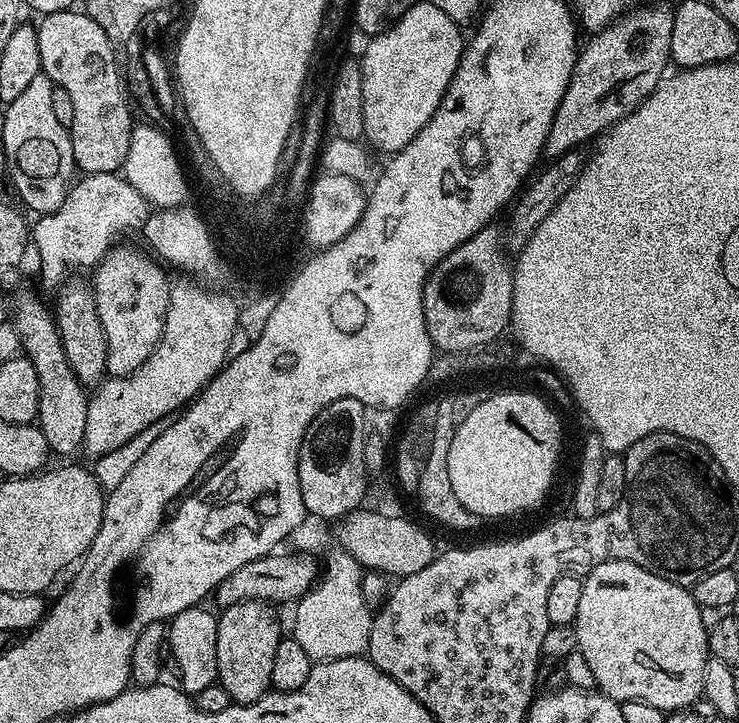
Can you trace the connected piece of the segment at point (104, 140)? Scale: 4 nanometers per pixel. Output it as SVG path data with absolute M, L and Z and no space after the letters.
M83 10L49 12L41 20L44 21L36 28L40 70L52 79L55 87L70 94L74 106L70 135L77 169L89 176L119 173L130 147L134 112L126 91L122 64L116 61L117 49L105 30Z

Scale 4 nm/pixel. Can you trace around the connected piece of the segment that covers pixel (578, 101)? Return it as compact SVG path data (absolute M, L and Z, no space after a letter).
M671 3L647 4L624 13L603 31L595 33L585 48L583 45L582 51L577 55L568 89L566 94L562 94L562 102L558 102L550 134L544 143L545 157L562 156L566 152L579 149L579 144L584 144L587 140L595 141L601 134L613 128L619 120L629 116L665 79L664 67L669 67L672 55L670 34L674 34L674 8Z

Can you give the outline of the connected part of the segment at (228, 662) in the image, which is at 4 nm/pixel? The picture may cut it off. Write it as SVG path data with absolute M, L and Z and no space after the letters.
M247 600L238 602L234 606L223 609L219 613L218 626L218 683L230 694L232 703L249 704L262 698L272 688L270 670L274 663L274 650L278 650L278 642L282 639L280 624L276 621L277 609L273 605L265 604L262 600Z

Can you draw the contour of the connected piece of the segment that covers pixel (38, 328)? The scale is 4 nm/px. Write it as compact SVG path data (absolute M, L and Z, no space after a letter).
M20 292L14 300L14 323L20 335L23 355L34 366L40 383L38 402L38 427L46 434L46 442L53 453L72 458L84 447L86 438L86 410L90 399L85 385L68 369L66 354L62 350L60 332L56 329L56 317L32 292Z

